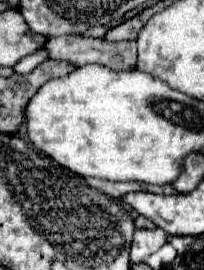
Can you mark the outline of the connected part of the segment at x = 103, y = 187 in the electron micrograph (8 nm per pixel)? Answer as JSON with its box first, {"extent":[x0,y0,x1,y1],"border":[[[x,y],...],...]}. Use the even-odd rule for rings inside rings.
{"extent":[85,178,175,200],"border":[[[85,178],[85,182],[91,186],[91,188],[97,188],[101,190],[103,194],[107,194],[109,198],[113,200],[119,200],[123,194],[127,192],[135,192],[135,190],[145,190],[145,192],[175,192],[171,184],[165,184],[165,186],[155,186],[155,184],[143,184],[143,182],[109,182],[109,180],[97,180],[97,178]]]}

